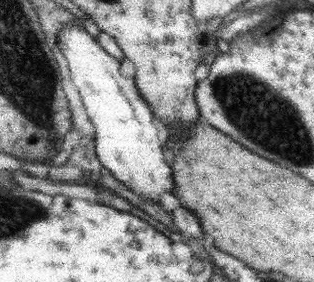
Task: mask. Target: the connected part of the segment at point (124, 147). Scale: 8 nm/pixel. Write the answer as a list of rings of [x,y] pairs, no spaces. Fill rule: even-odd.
[[[64,25],[61,33],[58,35],[57,44],[65,60],[68,62],[71,81],[79,91],[83,101],[85,111],[89,120],[95,126],[96,148],[100,162],[117,176],[128,188],[137,192],[140,196],[152,201],[160,206],[158,197],[161,193],[171,192],[173,187],[172,178],[170,178],[170,168],[162,156],[162,144],[158,136],[158,128],[154,126],[154,116],[142,98],[135,79],[123,78],[122,64],[118,58],[110,56],[100,44],[98,39],[89,34],[84,27],[80,25]]]

